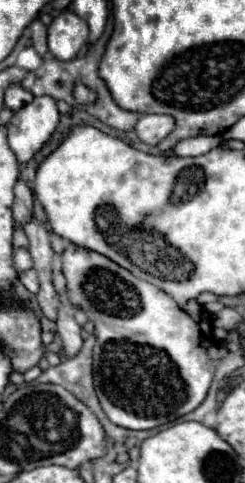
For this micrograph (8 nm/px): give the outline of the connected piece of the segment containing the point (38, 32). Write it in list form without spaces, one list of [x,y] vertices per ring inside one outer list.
[[[34,20],[30,24],[30,38],[32,38],[32,46],[34,50],[44,56],[48,52],[48,44],[46,44],[46,26],[40,20]]]

